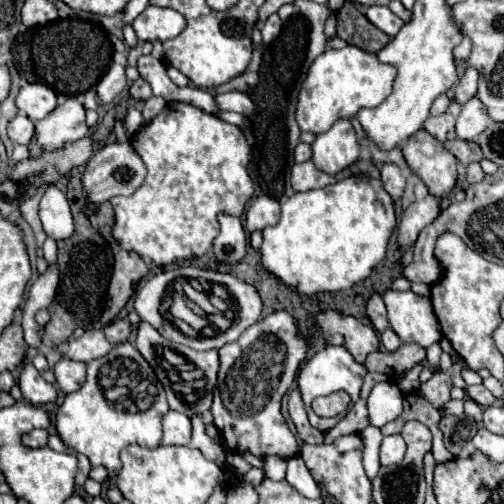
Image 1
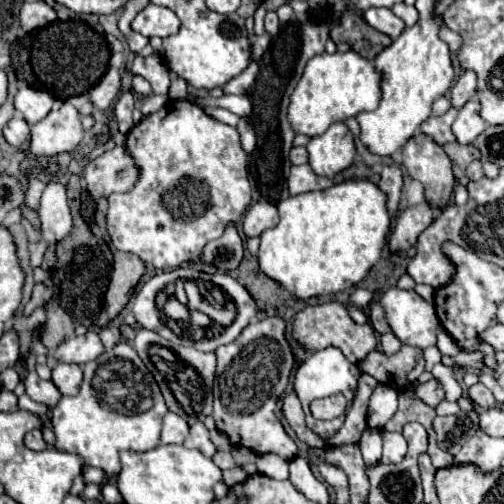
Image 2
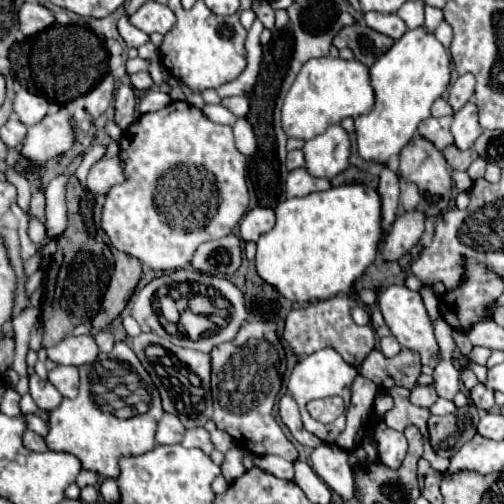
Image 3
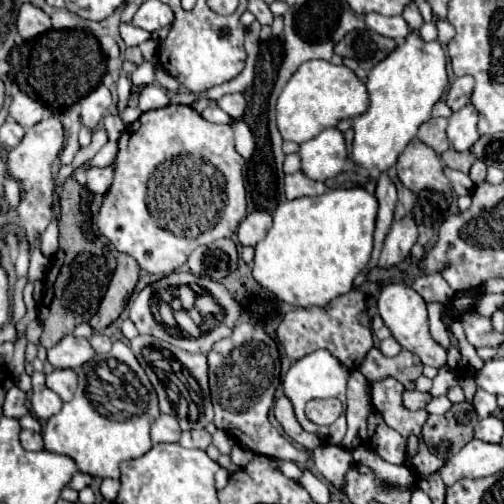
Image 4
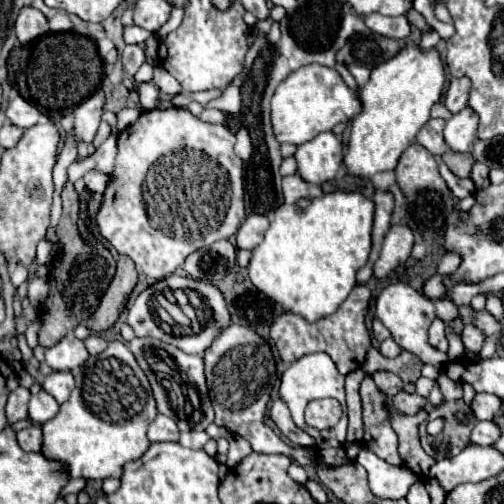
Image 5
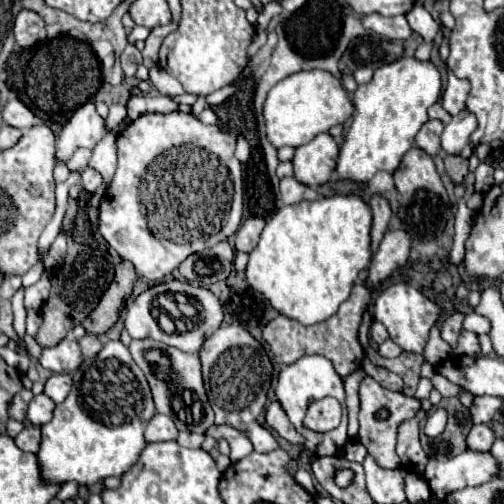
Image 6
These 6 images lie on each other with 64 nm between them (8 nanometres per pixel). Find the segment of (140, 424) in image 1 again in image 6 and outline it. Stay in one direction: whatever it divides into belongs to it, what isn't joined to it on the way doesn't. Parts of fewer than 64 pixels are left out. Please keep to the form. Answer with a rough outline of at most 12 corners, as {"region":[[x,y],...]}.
{"region":[[120,340],[70,376],[42,426],[42,482],[122,476],[150,388]]}

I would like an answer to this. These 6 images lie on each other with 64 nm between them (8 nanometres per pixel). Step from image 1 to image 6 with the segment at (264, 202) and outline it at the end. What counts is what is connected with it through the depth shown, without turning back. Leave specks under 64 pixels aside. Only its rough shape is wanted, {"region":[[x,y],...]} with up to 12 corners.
{"region":[[248,218],[236,232],[236,252],[250,254],[264,228],[262,218]]}

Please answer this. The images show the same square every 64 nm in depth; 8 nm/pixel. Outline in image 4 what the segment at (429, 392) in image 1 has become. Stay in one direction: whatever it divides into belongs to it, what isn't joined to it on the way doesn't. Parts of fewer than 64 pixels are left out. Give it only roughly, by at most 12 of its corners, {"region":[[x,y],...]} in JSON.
{"region":[[418,390],[404,392],[402,404],[408,410],[420,410],[430,400],[430,394]]}

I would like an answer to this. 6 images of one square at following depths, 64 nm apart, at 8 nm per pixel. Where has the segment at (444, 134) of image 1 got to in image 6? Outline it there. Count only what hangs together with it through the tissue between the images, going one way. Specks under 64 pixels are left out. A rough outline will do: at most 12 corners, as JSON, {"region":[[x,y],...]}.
{"region":[[428,120],[416,134],[414,144],[426,154],[440,152],[444,124]]}

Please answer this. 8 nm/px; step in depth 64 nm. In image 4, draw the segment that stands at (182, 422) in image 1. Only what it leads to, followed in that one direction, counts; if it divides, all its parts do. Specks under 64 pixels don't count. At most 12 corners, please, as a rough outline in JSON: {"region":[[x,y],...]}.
{"region":[[162,414],[152,422],[150,438],[178,442],[180,426],[176,418]]}

